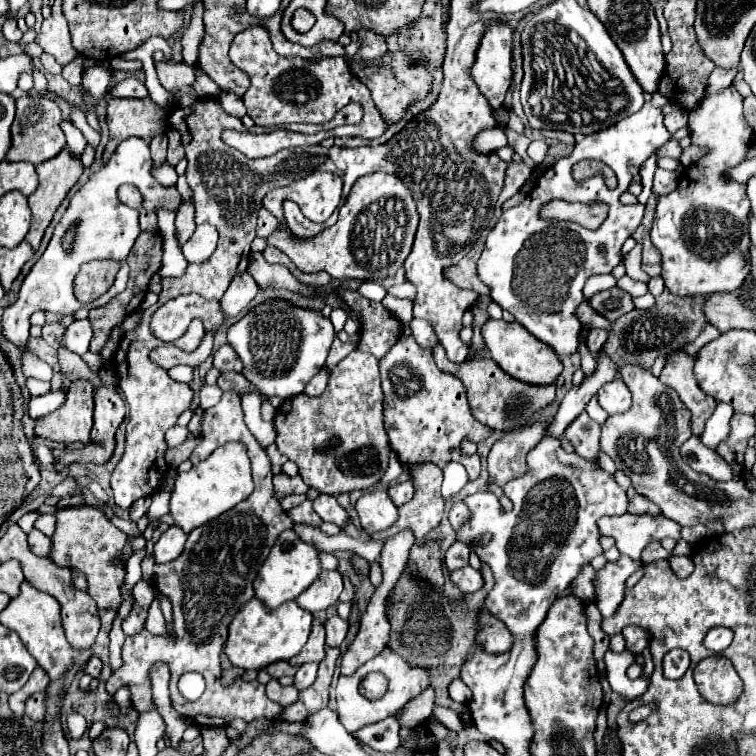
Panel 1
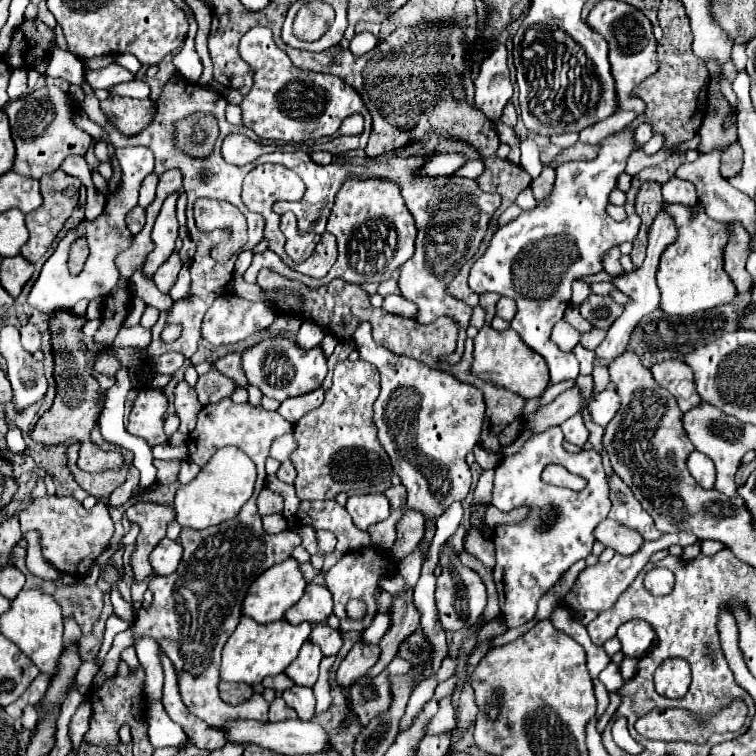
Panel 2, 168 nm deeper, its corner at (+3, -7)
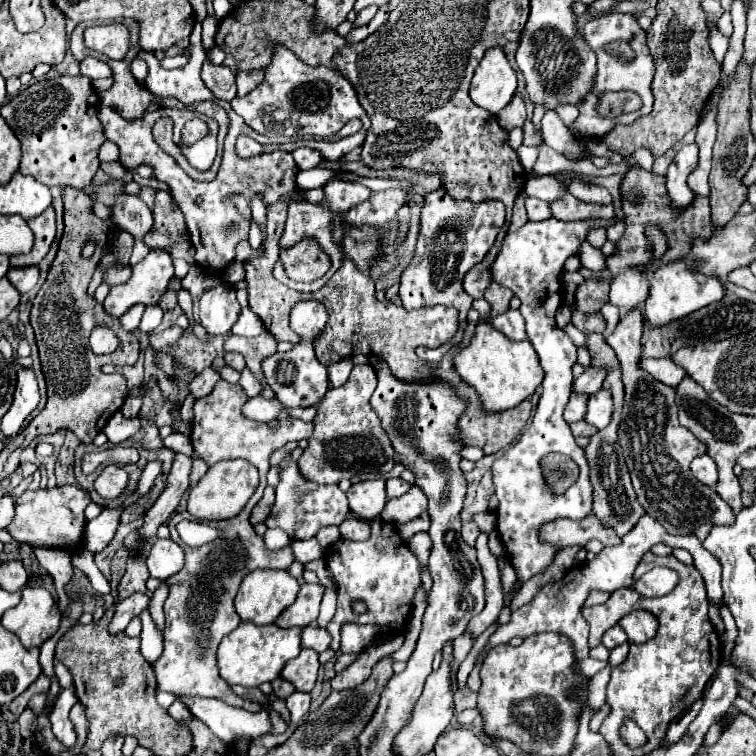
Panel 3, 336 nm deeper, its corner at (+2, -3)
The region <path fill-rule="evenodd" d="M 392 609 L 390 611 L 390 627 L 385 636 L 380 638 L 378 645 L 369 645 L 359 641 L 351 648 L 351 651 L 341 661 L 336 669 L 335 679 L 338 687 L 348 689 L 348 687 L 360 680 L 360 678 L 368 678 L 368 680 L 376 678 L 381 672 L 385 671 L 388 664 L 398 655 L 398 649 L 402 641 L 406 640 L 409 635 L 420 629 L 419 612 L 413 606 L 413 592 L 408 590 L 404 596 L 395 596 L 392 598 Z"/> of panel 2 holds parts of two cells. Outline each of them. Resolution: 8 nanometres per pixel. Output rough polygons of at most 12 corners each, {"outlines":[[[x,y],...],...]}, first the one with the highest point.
{"outlines":[[[413,592],[392,598],[390,627],[368,680],[385,671],[402,641],[420,629]],[[355,643],[336,669],[348,689],[377,663],[378,645]]]}

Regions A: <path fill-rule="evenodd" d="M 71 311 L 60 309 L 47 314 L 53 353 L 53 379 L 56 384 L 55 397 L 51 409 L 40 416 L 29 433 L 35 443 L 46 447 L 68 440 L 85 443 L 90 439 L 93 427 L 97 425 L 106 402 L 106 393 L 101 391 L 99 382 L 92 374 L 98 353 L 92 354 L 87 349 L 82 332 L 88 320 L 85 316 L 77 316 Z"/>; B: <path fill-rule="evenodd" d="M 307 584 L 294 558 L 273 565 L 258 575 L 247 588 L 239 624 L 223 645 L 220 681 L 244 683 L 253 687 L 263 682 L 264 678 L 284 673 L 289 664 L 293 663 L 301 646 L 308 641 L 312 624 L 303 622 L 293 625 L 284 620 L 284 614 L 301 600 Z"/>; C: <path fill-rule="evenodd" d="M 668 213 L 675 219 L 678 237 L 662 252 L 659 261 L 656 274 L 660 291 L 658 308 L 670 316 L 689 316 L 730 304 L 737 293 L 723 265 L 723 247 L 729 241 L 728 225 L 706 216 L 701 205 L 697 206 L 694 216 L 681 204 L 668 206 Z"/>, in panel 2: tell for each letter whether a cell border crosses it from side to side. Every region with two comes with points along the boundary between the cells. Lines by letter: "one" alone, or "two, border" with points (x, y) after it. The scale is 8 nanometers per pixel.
A: one
B: two, border (242, 616), (248, 615), (259, 623), (283, 619)
C: one

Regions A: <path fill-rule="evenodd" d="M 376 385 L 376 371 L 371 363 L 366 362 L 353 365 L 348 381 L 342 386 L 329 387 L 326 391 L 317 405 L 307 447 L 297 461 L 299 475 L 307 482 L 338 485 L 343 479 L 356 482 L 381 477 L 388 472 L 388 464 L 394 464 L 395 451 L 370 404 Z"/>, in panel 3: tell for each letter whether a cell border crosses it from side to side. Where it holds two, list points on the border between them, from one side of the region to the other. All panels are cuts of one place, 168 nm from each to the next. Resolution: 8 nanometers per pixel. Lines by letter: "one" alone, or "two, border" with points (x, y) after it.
A: one

